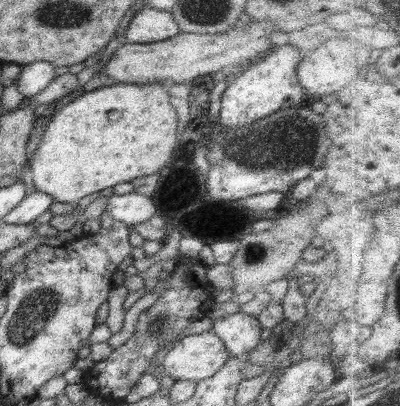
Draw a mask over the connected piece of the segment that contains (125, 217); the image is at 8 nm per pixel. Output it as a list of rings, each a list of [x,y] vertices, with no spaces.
[[[132,191],[124,195],[108,195],[105,212],[110,219],[122,222],[131,228],[153,218],[156,206],[154,206],[150,196]]]

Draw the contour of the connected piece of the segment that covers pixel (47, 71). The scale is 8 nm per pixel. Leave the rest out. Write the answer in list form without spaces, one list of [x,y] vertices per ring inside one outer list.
[[[42,60],[21,66],[21,73],[14,81],[18,92],[21,92],[26,99],[36,96],[50,85],[54,77],[58,76],[55,69],[56,66],[52,62]]]

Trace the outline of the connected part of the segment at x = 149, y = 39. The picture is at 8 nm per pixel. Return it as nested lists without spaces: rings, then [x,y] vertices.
[[[146,6],[131,20],[126,38],[130,43],[146,44],[172,38],[181,31],[171,11]]]

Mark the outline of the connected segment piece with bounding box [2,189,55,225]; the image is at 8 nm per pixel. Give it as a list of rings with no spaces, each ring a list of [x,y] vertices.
[[[30,189],[25,198],[3,220],[7,224],[28,225],[35,223],[54,203],[53,196]]]

